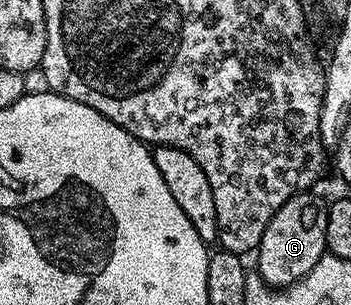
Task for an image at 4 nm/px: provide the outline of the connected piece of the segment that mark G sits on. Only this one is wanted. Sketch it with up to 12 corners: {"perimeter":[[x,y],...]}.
{"perimeter":[[299,192],[268,220],[256,272],[298,282],[327,253],[328,206]]}

